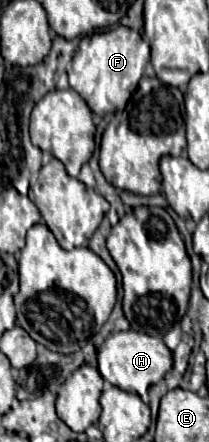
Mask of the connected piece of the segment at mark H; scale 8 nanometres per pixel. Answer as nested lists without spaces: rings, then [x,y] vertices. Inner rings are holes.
[[[124,330],[124,332],[114,332],[110,334],[104,344],[98,350],[98,370],[102,378],[116,388],[146,396],[148,388],[156,384],[158,380],[164,378],[164,374],[172,368],[172,352],[166,348],[162,338],[148,336],[144,332],[134,332],[134,330]]]

